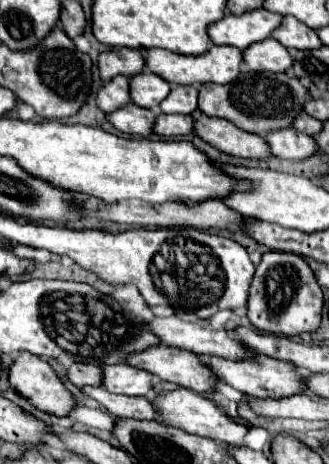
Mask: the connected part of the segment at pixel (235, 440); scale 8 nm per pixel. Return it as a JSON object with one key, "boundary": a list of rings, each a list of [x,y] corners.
{"boundary":[[[178,388],[174,392],[158,394],[154,398],[154,406],[158,406],[164,424],[178,426],[182,430],[190,430],[190,434],[202,434],[204,438],[214,438],[214,440],[218,440],[222,444],[228,444],[228,446],[244,446],[244,436],[248,434],[248,426],[232,420],[222,408],[218,408],[214,402],[200,396],[198,392]]]}

